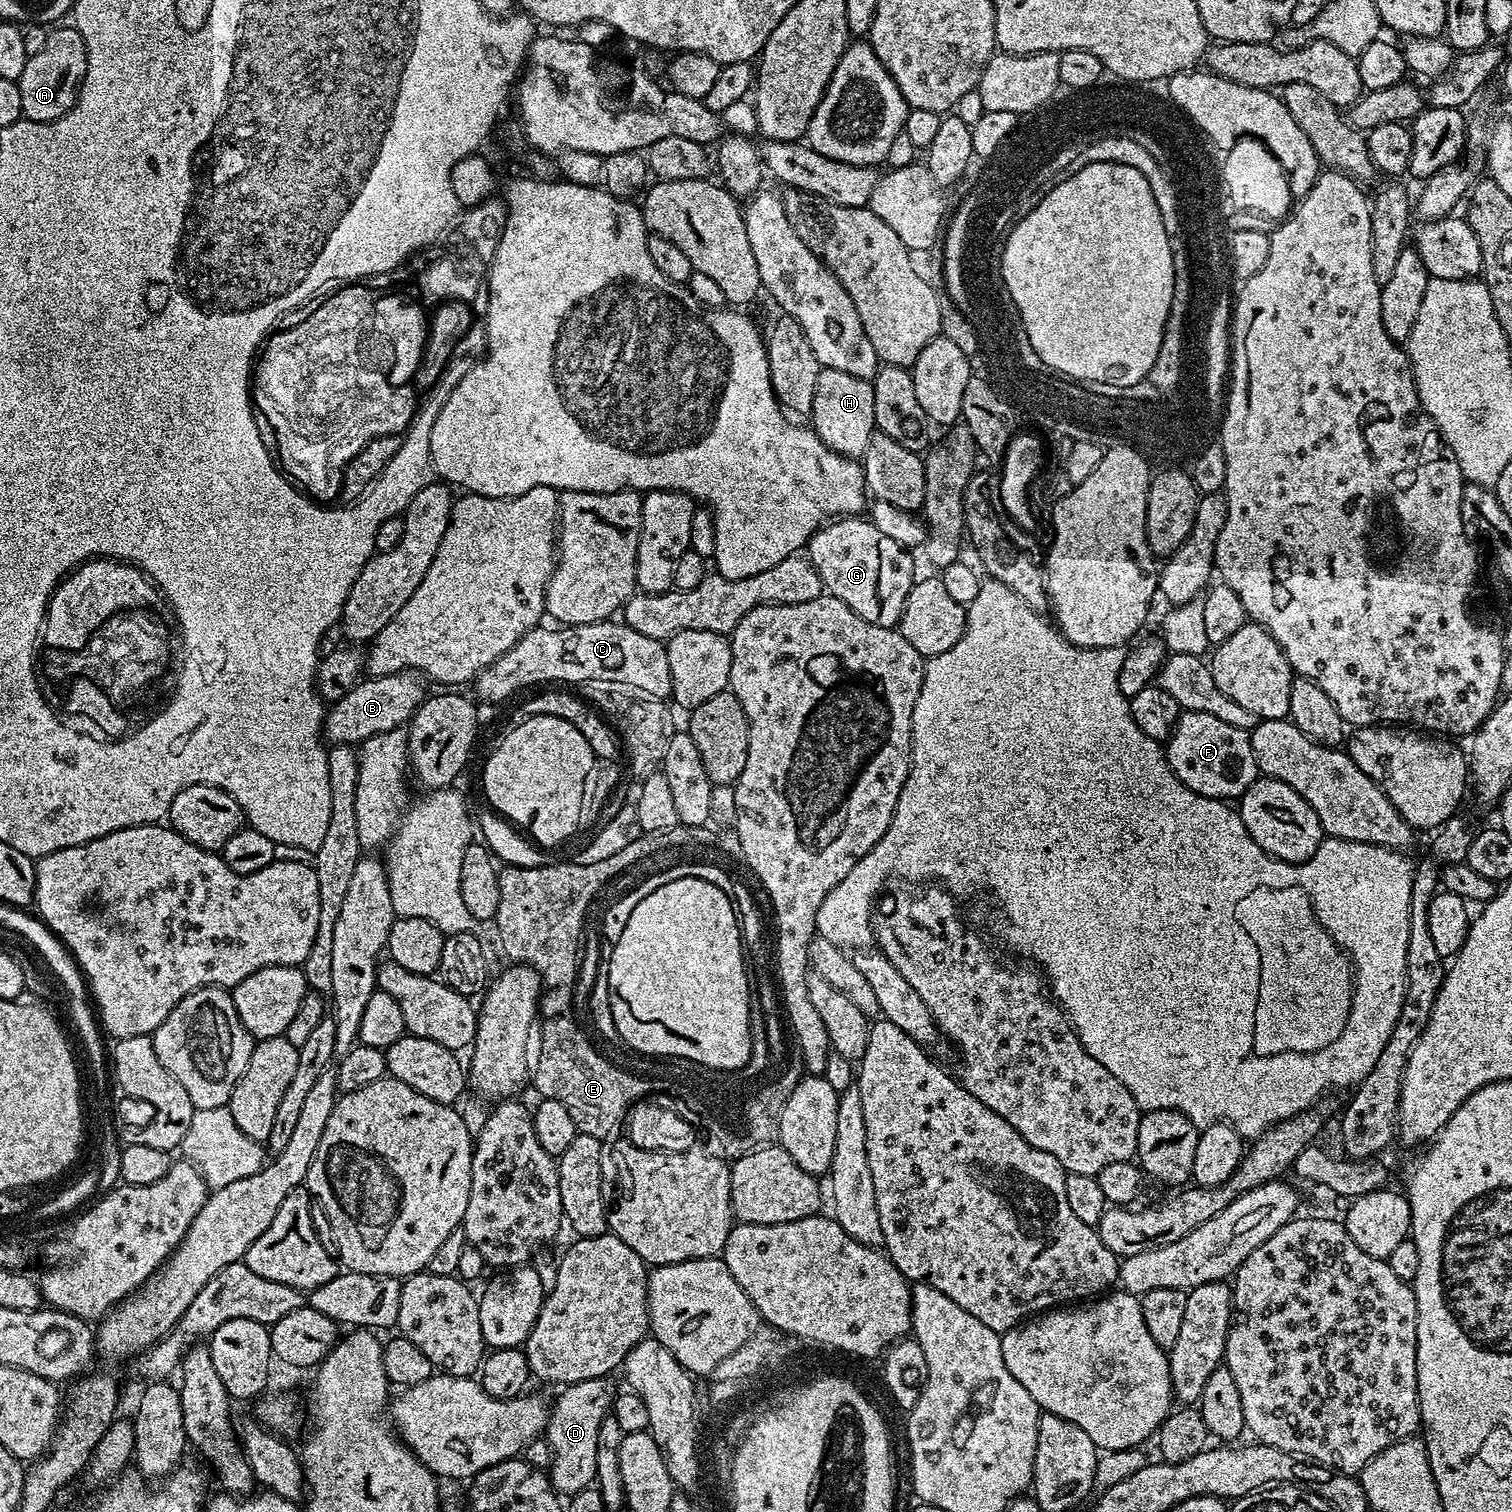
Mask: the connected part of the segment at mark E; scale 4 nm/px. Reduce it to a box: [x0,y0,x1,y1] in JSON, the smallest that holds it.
[494,848,649,1138]

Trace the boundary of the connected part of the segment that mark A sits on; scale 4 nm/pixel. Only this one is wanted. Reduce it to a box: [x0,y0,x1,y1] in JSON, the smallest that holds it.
[16,26,88,122]

